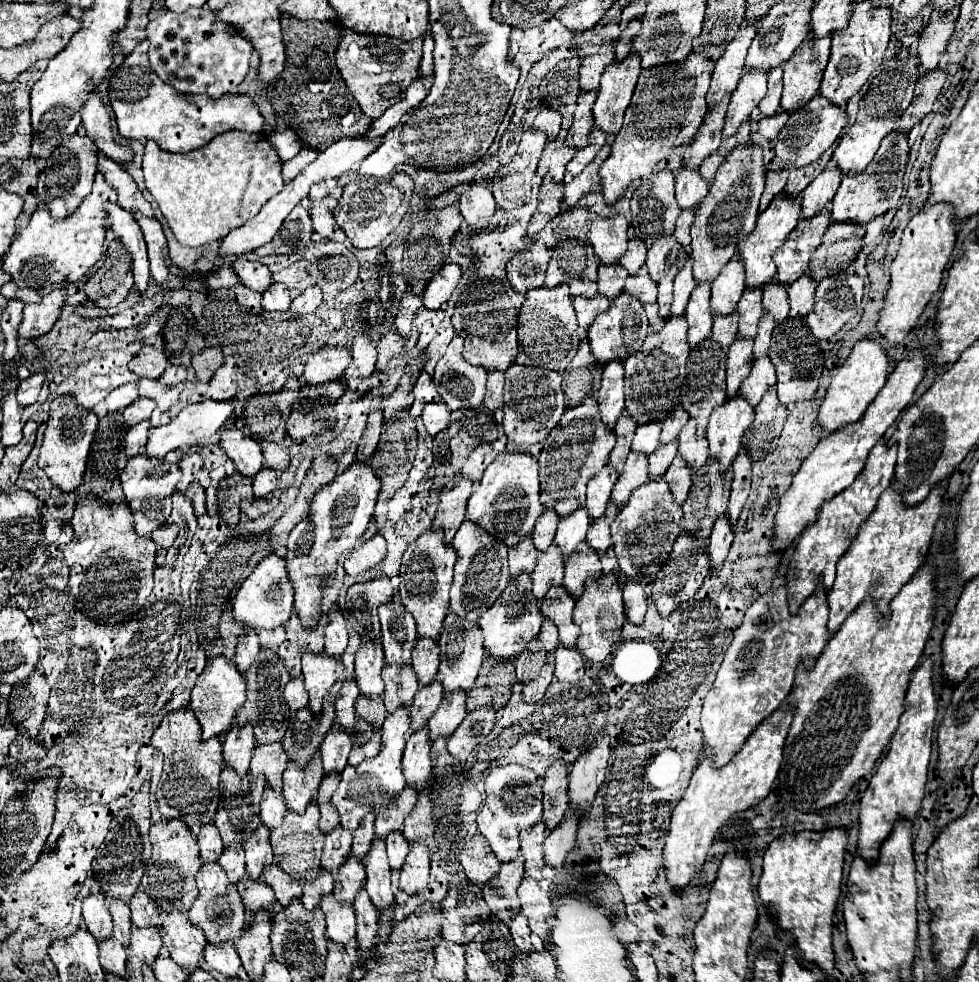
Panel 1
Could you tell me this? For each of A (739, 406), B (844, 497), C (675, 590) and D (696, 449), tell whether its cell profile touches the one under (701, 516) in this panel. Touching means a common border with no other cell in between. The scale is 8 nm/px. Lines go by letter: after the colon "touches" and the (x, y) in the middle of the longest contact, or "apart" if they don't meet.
A: touches (718, 466)
B: apart
C: touches (694, 534)
D: touches (702, 466)

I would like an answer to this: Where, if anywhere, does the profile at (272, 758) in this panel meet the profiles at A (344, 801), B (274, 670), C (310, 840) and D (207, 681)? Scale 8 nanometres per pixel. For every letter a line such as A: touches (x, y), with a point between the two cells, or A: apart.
A: apart
B: touches (268, 743)
C: apart
D: apart

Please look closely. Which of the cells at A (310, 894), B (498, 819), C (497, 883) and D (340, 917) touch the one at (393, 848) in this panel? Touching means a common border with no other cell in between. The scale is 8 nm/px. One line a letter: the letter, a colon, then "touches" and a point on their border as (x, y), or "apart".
A: apart
B: apart
C: apart
D: apart

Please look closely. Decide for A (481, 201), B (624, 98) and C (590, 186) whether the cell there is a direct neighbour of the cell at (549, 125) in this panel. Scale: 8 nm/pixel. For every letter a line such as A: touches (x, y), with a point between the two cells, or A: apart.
A: apart
B: apart
C: apart

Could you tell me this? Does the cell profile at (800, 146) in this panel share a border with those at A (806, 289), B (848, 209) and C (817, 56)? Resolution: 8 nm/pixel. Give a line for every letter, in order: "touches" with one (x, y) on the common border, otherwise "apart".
A: apart
B: apart
C: touches (804, 104)

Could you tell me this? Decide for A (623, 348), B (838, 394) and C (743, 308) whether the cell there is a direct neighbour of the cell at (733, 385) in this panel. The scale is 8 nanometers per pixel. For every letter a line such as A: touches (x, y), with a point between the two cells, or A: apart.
A: apart
B: apart
C: touches (744, 338)

